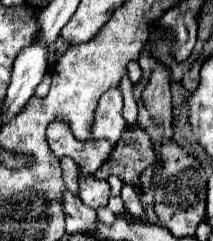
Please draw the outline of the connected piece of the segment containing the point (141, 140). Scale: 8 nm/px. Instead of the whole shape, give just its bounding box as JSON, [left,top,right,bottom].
[93,127,155,189]

